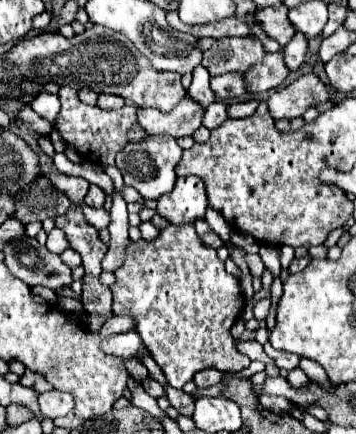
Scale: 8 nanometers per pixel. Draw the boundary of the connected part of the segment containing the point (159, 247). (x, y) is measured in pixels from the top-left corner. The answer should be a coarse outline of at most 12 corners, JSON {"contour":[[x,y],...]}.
{"contour":[[193,224],[129,240],[113,314],[173,388],[251,360],[239,280]]}

